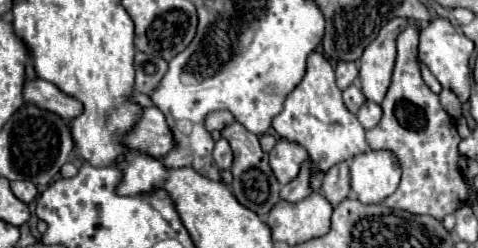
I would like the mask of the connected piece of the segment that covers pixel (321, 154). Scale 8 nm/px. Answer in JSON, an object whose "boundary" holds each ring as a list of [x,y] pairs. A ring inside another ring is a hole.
{"boundary":[[[317,51],[309,55],[307,73],[303,81],[293,89],[293,93],[285,99],[283,111],[273,119],[273,129],[279,137],[305,147],[323,173],[337,163],[351,161],[355,155],[369,151],[365,129],[343,105],[341,89],[335,83],[335,71],[331,69],[329,61]]]}

